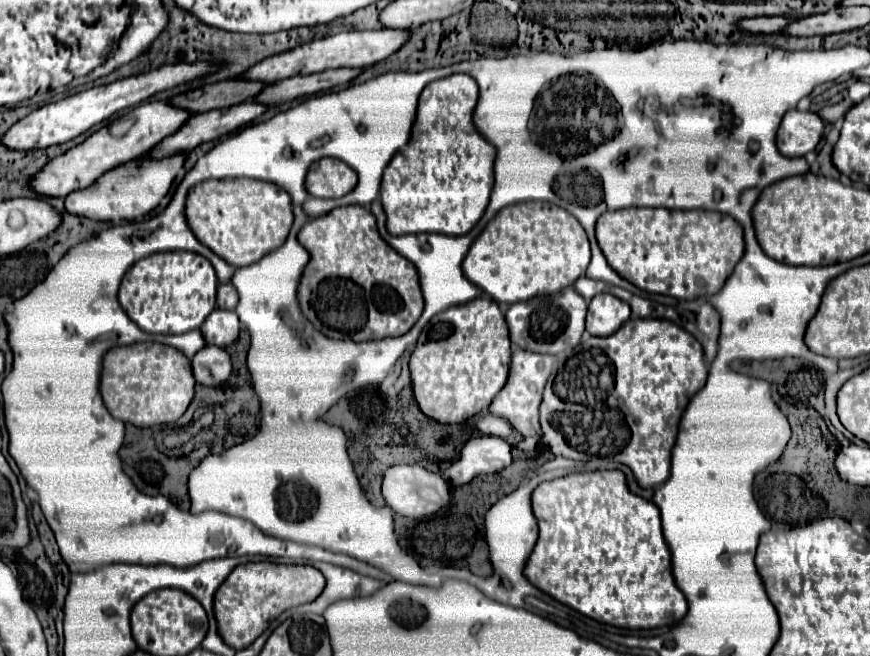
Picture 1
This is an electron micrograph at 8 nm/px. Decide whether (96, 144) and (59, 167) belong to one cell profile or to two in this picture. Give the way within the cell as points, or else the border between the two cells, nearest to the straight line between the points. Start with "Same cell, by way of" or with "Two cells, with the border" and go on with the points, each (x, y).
Same cell, by way of (77, 157)

